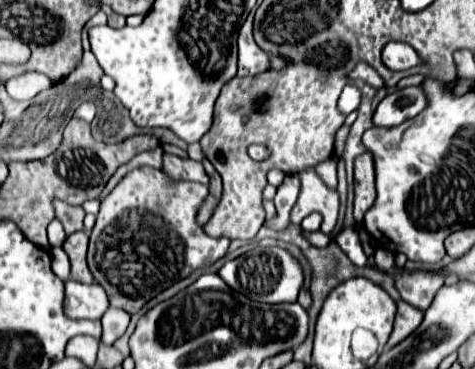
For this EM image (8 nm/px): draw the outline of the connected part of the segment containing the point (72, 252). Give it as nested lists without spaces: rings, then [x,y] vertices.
[[[73,234],[73,238],[65,240],[63,244],[63,249],[70,260],[70,275],[73,275],[71,277],[77,281],[84,281],[84,283],[92,283],[94,281],[87,264],[88,243],[88,234]]]

